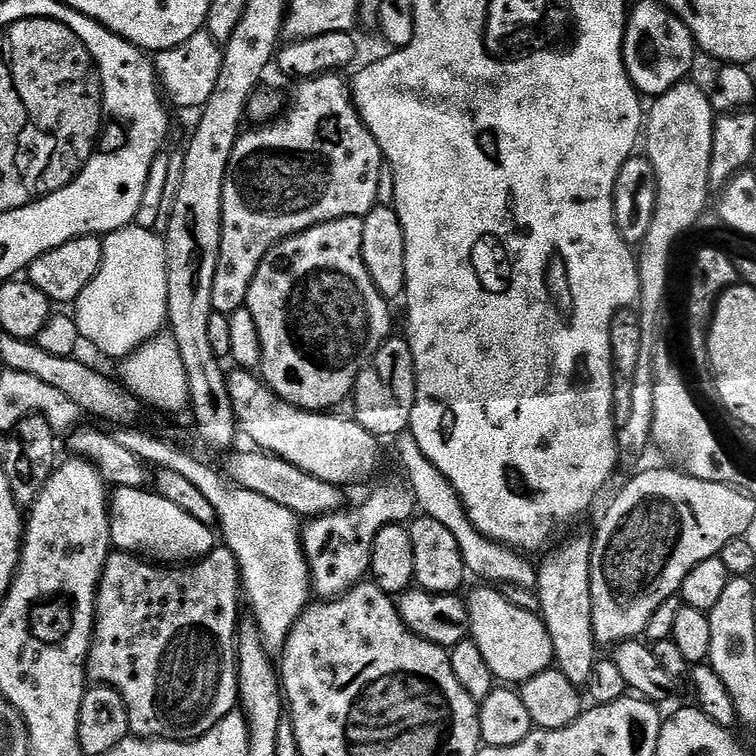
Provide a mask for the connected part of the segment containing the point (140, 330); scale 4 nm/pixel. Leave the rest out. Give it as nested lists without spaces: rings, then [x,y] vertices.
[[[136,227],[120,228],[103,237],[102,266],[90,286],[74,301],[81,341],[89,340],[105,358],[115,352],[129,356],[153,336],[161,335],[168,323],[166,244],[151,227]]]

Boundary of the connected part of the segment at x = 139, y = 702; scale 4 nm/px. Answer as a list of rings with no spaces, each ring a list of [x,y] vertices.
[[[217,546],[203,557],[199,562],[189,563],[187,566],[161,566],[156,562],[149,562],[139,555],[131,552],[113,551],[108,558],[108,564],[104,567],[104,577],[100,579],[100,590],[97,597],[96,606],[96,631],[92,633],[92,649],[88,652],[88,670],[87,675],[93,676],[96,684],[109,684],[111,688],[116,688],[122,694],[122,698],[128,707],[130,714],[131,735],[136,738],[155,738],[157,740],[197,740],[204,736],[222,718],[229,716],[234,709],[226,704],[216,704],[216,696],[226,696],[222,694],[222,678],[226,668],[239,666],[232,664],[232,652],[237,644],[237,627],[242,619],[240,612],[240,596],[242,600],[242,569],[238,561],[232,561],[234,553],[227,546]]]

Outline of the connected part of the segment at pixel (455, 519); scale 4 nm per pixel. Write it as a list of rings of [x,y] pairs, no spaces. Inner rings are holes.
[[[404,434],[395,441],[395,444],[397,450],[400,451],[400,460],[408,470],[406,478],[416,496],[419,511],[425,516],[433,516],[438,522],[442,522],[454,534],[454,538],[458,538],[465,569],[471,575],[473,572],[480,582],[487,582],[492,586],[514,584],[523,588],[535,589],[538,575],[537,565],[535,563],[532,565],[528,561],[531,559],[517,549],[490,540],[478,531],[469,519],[467,508],[456,495],[455,489],[452,488],[452,483],[444,476],[444,473],[440,472],[438,466],[430,462],[430,458],[422,452],[416,439],[410,434]]]

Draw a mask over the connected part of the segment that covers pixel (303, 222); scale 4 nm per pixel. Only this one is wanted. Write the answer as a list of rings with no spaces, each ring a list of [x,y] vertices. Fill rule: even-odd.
[[[329,74],[326,76],[313,76],[311,78],[304,78],[299,81],[300,84],[296,88],[296,97],[291,97],[290,107],[283,114],[276,117],[275,120],[271,121],[267,126],[256,126],[251,130],[253,132],[245,131],[241,135],[240,139],[237,140],[234,150],[232,151],[232,157],[228,163],[228,169],[226,170],[226,178],[224,179],[224,189],[222,190],[222,238],[220,239],[220,253],[218,254],[218,270],[214,270],[214,298],[212,299],[212,307],[215,311],[222,312],[225,314],[231,314],[237,312],[240,308],[245,307],[248,303],[248,291],[250,286],[254,282],[254,274],[258,274],[258,266],[262,266],[262,262],[266,258],[266,254],[270,249],[275,248],[281,240],[290,237],[296,236],[299,232],[304,232],[307,228],[313,228],[315,224],[324,224],[328,220],[341,220],[347,216],[359,216],[361,218],[368,215],[373,208],[377,207],[378,201],[376,195],[378,194],[378,178],[380,177],[381,168],[385,167],[386,161],[384,155],[380,152],[380,147],[375,138],[370,134],[370,130],[362,122],[360,117],[360,112],[357,110],[356,105],[352,103],[352,90],[347,79],[343,80],[343,75],[340,74]]]

